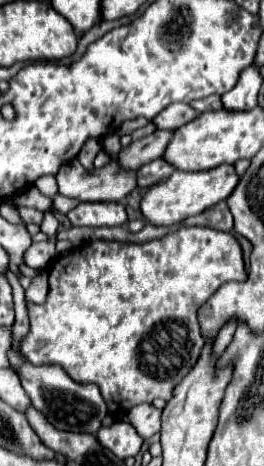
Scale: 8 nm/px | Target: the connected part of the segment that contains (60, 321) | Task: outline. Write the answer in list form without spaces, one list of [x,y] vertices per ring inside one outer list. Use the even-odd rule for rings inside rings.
[[[192,226],[144,244],[108,240],[84,244],[52,262],[46,302],[26,302],[30,330],[20,340],[20,352],[32,364],[60,364],[78,384],[96,384],[110,412],[124,412],[154,398],[170,400],[172,388],[192,370],[204,348],[196,312],[230,280],[246,280],[242,248],[230,232]]]

